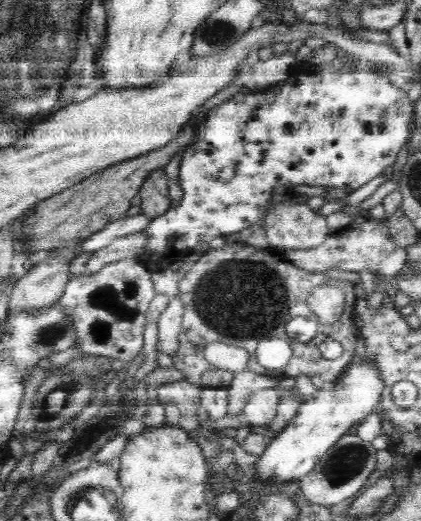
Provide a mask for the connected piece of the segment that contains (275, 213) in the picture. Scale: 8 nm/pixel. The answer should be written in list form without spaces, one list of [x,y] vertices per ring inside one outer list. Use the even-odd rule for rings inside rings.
[[[280,202],[280,204],[269,204],[264,208],[264,218],[262,218],[262,226],[270,242],[271,249],[275,246],[282,246],[282,249],[304,250],[317,247],[322,244],[328,236],[328,226],[326,226],[326,218],[320,216],[318,212],[310,210],[304,204],[292,204],[292,202]]]

